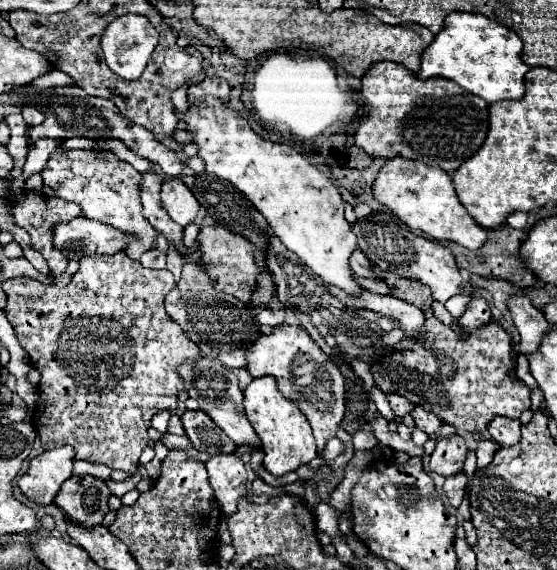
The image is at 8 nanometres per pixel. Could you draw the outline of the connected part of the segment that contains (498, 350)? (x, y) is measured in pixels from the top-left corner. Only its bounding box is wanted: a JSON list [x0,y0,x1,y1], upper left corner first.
[370,264,530,432]

